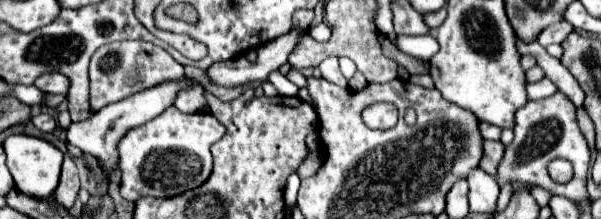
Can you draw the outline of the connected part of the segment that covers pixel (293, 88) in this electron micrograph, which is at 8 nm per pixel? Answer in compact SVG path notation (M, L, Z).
M278 70L270 72L268 80L274 84L274 88L278 90L278 94L282 94L282 96L296 96L296 94L298 94L298 86L292 84L292 82L290 82L286 76L282 76Z

